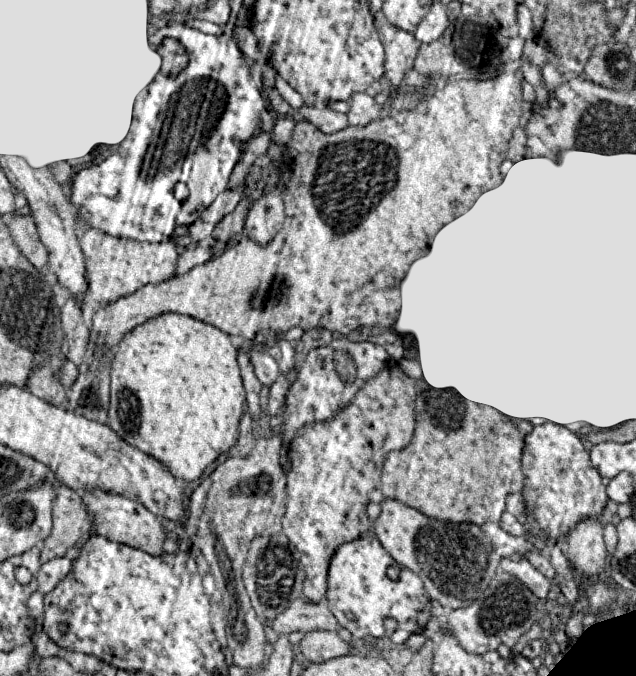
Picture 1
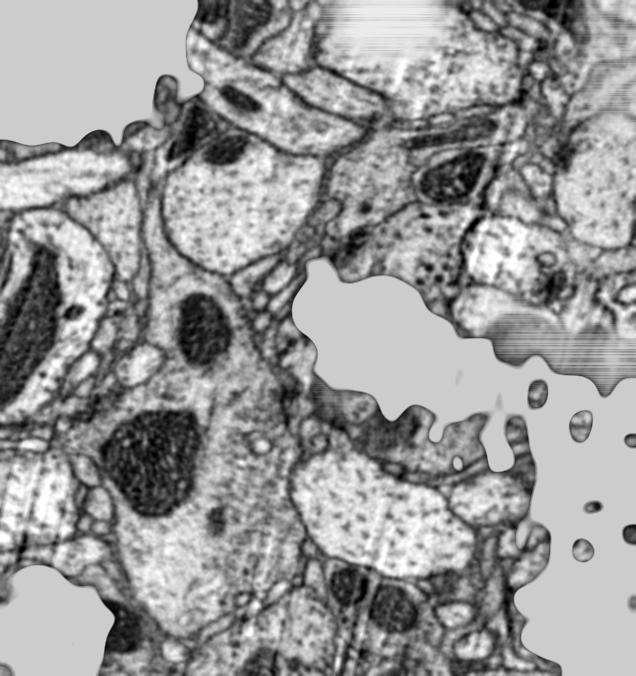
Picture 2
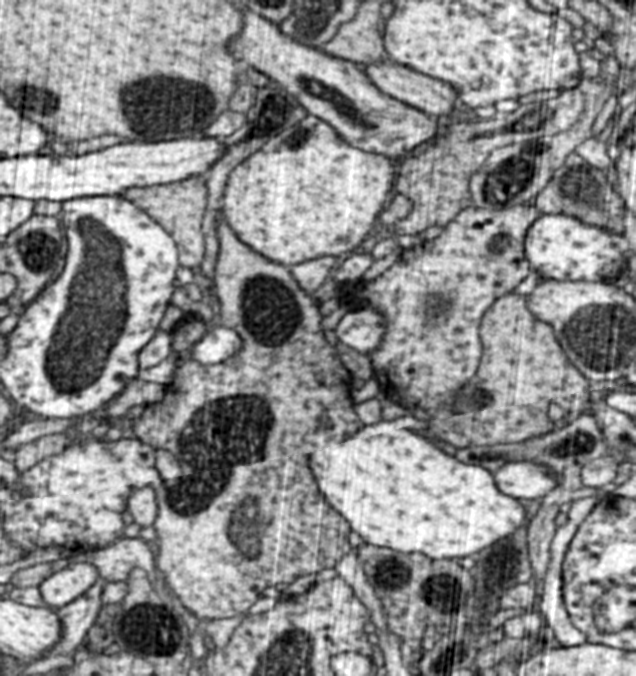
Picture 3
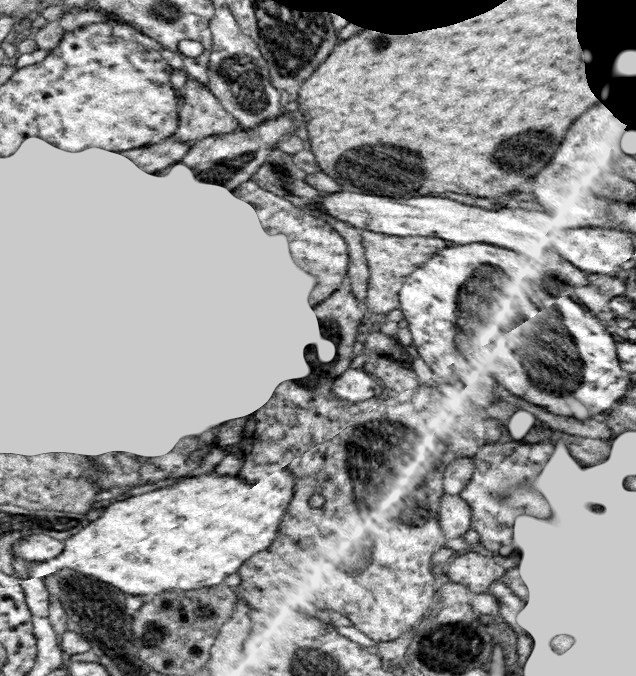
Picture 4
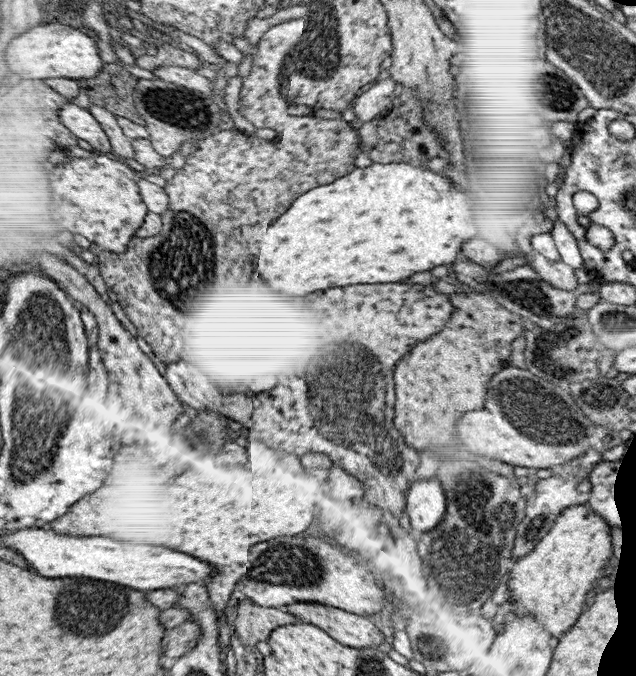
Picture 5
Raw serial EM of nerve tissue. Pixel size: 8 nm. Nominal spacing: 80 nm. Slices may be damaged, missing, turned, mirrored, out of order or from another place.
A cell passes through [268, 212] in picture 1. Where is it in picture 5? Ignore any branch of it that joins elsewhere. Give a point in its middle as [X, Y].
[194, 387]

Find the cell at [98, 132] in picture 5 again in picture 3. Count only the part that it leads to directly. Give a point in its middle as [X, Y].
[65, 586]

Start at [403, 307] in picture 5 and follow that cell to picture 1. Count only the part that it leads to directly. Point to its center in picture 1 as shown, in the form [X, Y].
[335, 469]

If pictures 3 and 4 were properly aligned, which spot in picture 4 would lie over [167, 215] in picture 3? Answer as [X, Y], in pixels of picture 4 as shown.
[408, 261]

